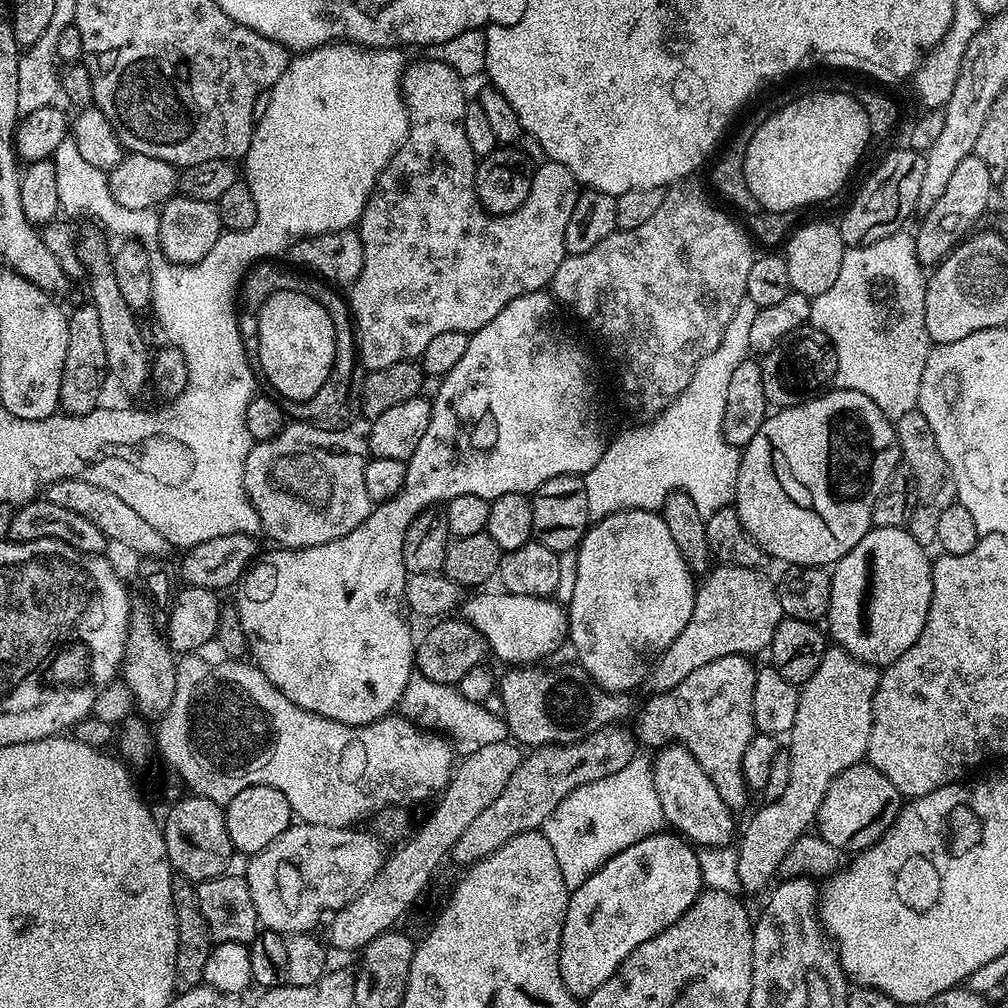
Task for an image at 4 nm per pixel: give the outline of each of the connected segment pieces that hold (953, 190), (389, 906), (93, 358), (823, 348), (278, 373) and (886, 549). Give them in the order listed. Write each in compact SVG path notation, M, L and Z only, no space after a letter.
M970 155L958 162L954 175L942 193L942 198L934 202L934 206L926 213L923 213L920 229L915 229L916 253L920 263L925 266L935 266L973 231L976 219L988 208L988 203L994 196L994 181L986 162L982 158Z
M510 740L488 741L481 749L467 753L461 759L464 761L455 765L448 784L439 793L436 809L425 818L424 825L389 860L387 857L381 863L380 872L367 888L363 888L349 904L336 909L329 919L333 920L328 924L327 943L333 949L355 953L383 932L395 929L400 915L423 894L428 879L443 862L444 855L455 849L466 826L470 826L470 822L474 822L502 790L506 790L506 782L510 782L514 770L518 770L521 759L521 749Z
M84 302L81 308L71 309L68 318L70 346L66 346L66 366L62 370L60 387L60 408L70 416L90 414L101 403L100 391L104 388L104 379L109 379L106 362L106 346L102 342L102 326L98 323L98 310L90 302Z
M805 326L786 334L786 338L782 338L782 342L778 342L778 346L774 346L774 350L763 357L760 369L762 390L769 405L777 409L789 408L823 393L835 381L836 351L827 334L817 328Z
M289 290L273 292L272 297L260 307L260 314L254 323L257 326L257 336L254 341L256 356L264 367L264 376L272 383L271 391L278 392L285 401L308 400L318 392L318 388L326 382L335 360L335 328L330 314L318 303L315 297L307 292Z
M871 527L868 529L868 533L864 535L862 538L862 542L858 542L858 546L854 546L854 550L850 550L846 555L842 557L841 560L837 560L834 567L831 569L832 574L832 593L830 594L830 606L828 607L828 615L826 617L826 625L828 624L827 631L830 633L832 631L832 636L837 645L841 648L845 648L850 655L855 658L855 660L860 660L863 664L871 664L873 666L887 666L889 664L894 663L898 658L902 658L902 654L906 654L906 650L910 650L910 646L914 646L914 642L918 642L918 634L922 634L922 626L926 626L926 618L928 617L928 611L930 610L930 602L932 601L932 565L933 561L928 560L928 556L926 553L925 545L920 544L913 536L911 536L907 530L907 527L902 528L874 528Z

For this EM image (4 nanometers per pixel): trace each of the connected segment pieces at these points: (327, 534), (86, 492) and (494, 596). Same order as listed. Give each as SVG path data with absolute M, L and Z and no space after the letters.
M312 422L289 423L272 440L253 443L244 463L244 489L260 519L261 529L285 548L309 548L334 542L354 530L370 513L374 502L366 494L364 466L369 455L363 435L336 432L335 427L317 426Z
M66 478L65 480L55 480L47 489L47 499L52 501L54 506L61 507L70 514L78 514L86 518L104 536L105 541L113 540L116 544L121 544L124 548L129 548L132 552L137 552L140 558L163 557L170 545L150 522L145 522L131 506L126 506L122 498L117 498L115 494L110 494L102 486L96 486L94 482L82 482L78 478Z
M480 590L477 596L472 596L463 601L462 612L464 608L463 615L466 617L469 624L472 624L478 631L484 635L484 641L487 642L490 649L491 655L497 656L500 660L505 660L508 666L528 666L533 662L540 662L551 655L552 652L558 650L562 644L569 639L570 629L568 627L568 613L566 611L565 605L563 603L557 602L555 599L549 598L547 596L523 596L522 594L514 594L513 592L506 592L503 590L497 590L497 592L484 592L488 590Z

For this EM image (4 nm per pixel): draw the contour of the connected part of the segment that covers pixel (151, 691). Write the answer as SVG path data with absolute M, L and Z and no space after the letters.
M133 599L130 604L122 679L130 690L135 711L145 721L156 722L170 710L170 702L174 702L178 660L172 649L168 647L165 633L161 629L160 632L156 629L156 620L152 617L153 605L147 599L144 600Z

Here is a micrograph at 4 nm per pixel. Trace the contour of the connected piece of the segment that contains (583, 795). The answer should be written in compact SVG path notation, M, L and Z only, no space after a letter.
M637 754L618 774L598 778L586 786L578 786L550 814L542 826L544 837L558 858L558 870L562 870L562 882L568 889L582 886L610 858L622 850L634 846L640 840L653 836L665 827L662 802L658 802L658 790L654 790L652 760Z

